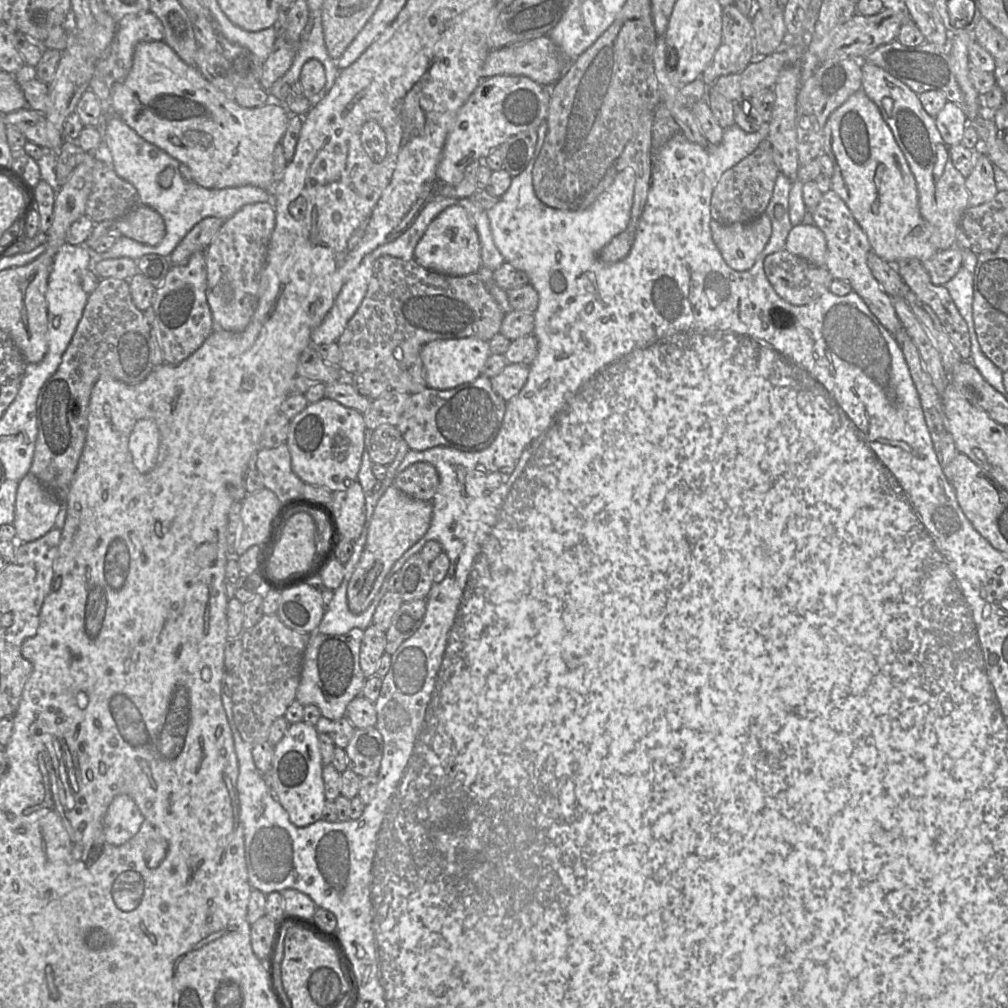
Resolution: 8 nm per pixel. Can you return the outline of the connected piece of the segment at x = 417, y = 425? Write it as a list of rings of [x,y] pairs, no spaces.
[[[481,375],[456,388],[426,388],[422,392],[411,394],[397,427],[411,450],[424,451],[445,446],[466,452],[478,452],[488,448],[495,440],[505,411],[506,401],[493,391],[490,378]]]

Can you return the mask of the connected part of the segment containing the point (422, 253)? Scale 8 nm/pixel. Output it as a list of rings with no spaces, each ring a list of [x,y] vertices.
[[[460,205],[443,210],[428,226],[414,250],[414,260],[422,267],[450,276],[475,274],[482,268],[479,236],[467,211]]]

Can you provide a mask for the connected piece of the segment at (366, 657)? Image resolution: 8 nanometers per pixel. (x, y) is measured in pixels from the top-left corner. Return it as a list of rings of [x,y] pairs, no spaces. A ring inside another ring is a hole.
[[[371,624],[364,631],[360,648],[360,667],[366,679],[376,675],[385,652],[386,632]]]

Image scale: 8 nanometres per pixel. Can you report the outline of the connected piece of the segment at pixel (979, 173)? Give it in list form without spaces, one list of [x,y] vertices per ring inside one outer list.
[[[976,151],[974,168],[965,178],[965,186],[970,194],[969,205],[979,206],[991,201],[998,193],[995,167],[983,151]]]

